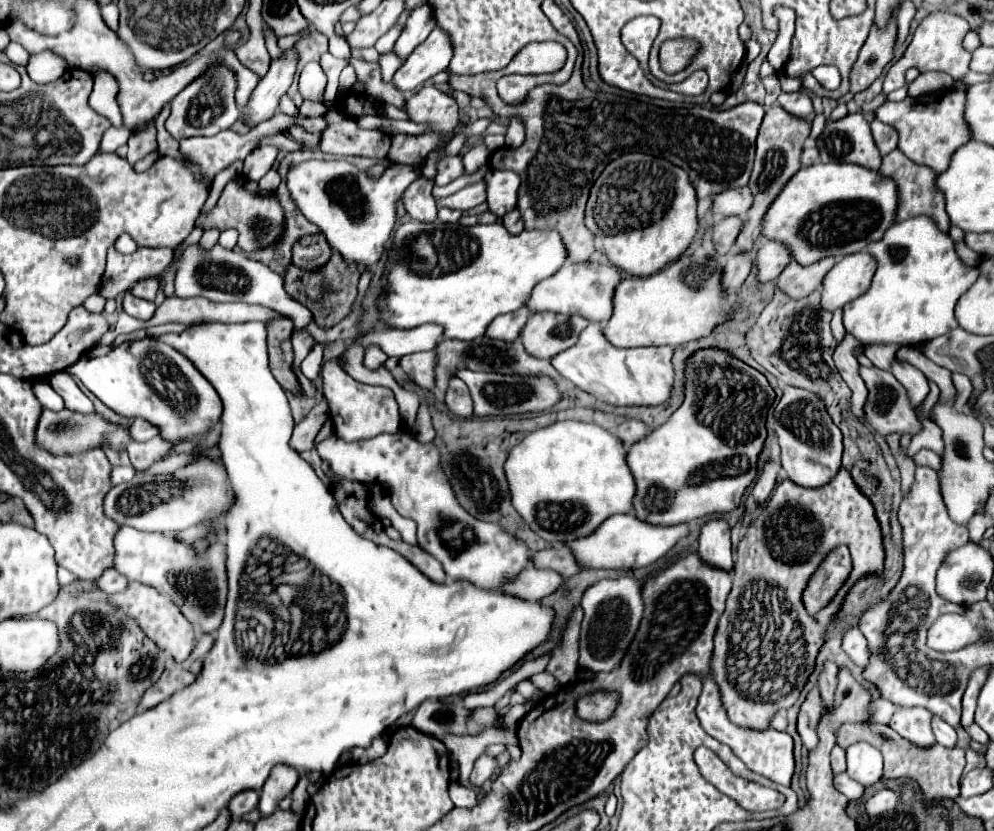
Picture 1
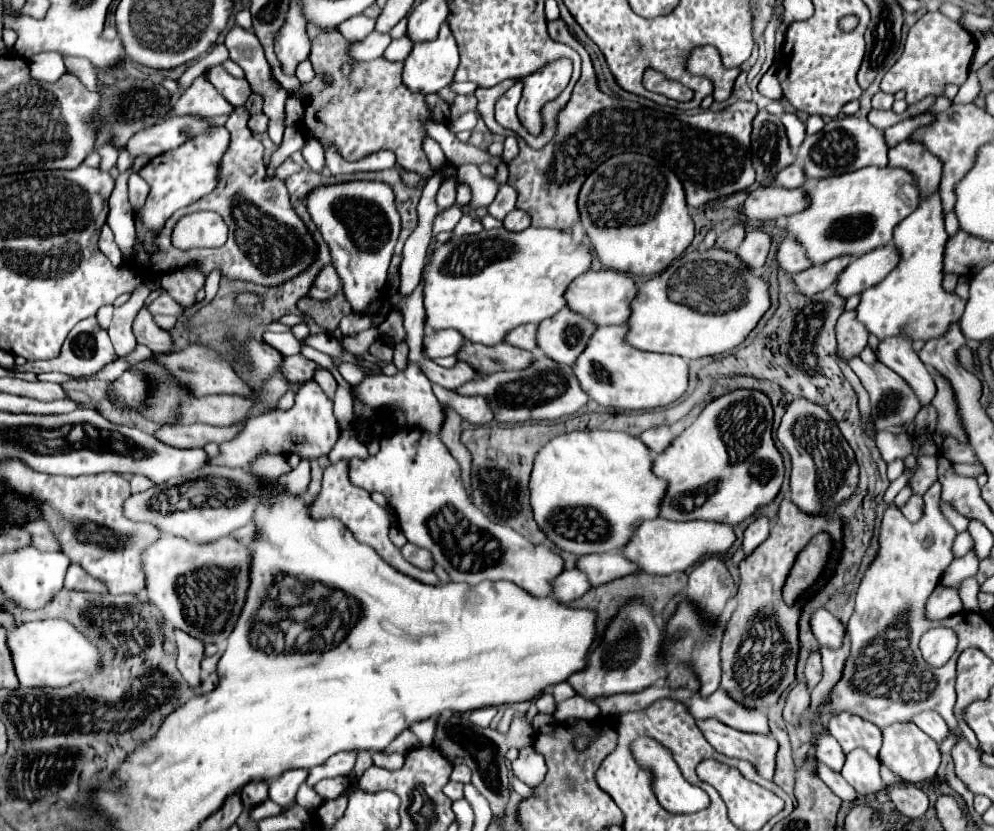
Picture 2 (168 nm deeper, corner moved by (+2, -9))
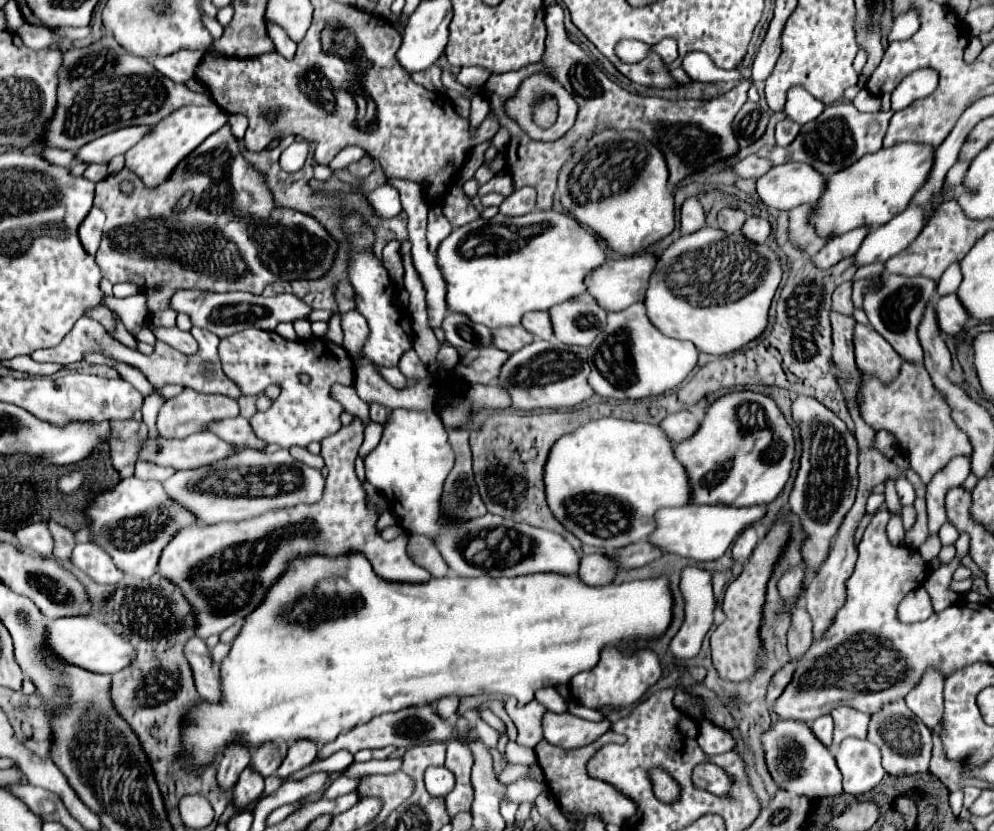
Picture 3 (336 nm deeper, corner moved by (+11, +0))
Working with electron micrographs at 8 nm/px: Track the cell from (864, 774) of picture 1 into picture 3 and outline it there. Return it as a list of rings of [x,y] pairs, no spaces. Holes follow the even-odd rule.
[[[845,739],[835,751],[835,761],[843,775],[843,791],[851,795],[871,791],[885,773],[877,747],[867,739]]]

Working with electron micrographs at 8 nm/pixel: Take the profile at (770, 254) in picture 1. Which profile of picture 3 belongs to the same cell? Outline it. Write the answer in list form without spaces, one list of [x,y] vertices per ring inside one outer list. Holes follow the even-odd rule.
[[[799,205],[789,211],[789,241],[803,253],[815,255],[817,251],[821,251],[827,239],[821,239],[815,235],[813,227],[807,223],[809,213],[811,213],[809,205]]]

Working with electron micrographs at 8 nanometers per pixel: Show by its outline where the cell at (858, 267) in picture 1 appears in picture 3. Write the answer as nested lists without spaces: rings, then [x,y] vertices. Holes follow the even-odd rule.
[[[909,205],[901,215],[893,217],[889,223],[873,229],[859,251],[855,253],[855,267],[869,263],[885,263],[893,255],[901,253],[925,227],[925,215],[919,207]]]

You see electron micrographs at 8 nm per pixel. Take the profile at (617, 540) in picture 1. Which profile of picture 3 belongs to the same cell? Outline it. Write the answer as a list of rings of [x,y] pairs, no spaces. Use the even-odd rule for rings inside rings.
[[[685,505],[685,507],[669,507],[657,511],[657,527],[649,541],[655,547],[661,547],[665,553],[675,553],[681,557],[689,557],[695,561],[713,561],[719,559],[731,545],[731,541],[745,527],[753,525],[757,519],[765,515],[765,505],[753,507],[729,507],[729,505]]]

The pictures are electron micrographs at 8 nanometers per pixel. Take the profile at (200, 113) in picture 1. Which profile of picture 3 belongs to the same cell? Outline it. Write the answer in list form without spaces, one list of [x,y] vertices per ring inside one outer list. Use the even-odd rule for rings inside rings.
[[[125,127],[117,129],[109,135],[103,135],[95,139],[93,143],[87,143],[77,151],[77,159],[85,163],[109,163],[115,155],[127,153],[135,143],[139,143],[141,137],[149,135],[153,127]]]

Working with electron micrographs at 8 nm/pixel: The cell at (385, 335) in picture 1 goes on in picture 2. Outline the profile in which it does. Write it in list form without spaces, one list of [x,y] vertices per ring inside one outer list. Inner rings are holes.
[[[434,330],[424,336],[424,348],[430,358],[456,356],[464,344],[464,336],[458,330]]]

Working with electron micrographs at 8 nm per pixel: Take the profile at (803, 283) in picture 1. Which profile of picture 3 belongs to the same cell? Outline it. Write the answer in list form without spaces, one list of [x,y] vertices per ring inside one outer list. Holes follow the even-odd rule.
[[[859,227],[859,229],[849,231],[847,235],[839,235],[839,237],[829,239],[829,243],[811,259],[813,265],[817,269],[829,269],[829,267],[837,265],[841,259],[855,255],[869,231],[871,231],[871,227]]]

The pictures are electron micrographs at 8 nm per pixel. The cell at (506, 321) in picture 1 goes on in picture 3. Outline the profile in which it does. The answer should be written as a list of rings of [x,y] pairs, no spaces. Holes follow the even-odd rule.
[[[545,311],[541,313],[529,313],[523,315],[521,319],[521,327],[525,327],[525,331],[529,331],[531,335],[535,335],[537,339],[553,339],[553,331],[551,331],[551,323],[549,323],[549,315]]]

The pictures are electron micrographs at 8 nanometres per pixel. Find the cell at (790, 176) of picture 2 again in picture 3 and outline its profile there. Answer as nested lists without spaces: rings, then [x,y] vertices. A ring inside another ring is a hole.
[[[751,155],[751,157],[743,159],[743,161],[737,161],[737,163],[733,165],[733,171],[735,171],[737,175],[741,175],[741,177],[755,177],[755,179],[757,179],[757,177],[765,175],[771,167],[773,167],[773,163],[771,163],[769,159]]]

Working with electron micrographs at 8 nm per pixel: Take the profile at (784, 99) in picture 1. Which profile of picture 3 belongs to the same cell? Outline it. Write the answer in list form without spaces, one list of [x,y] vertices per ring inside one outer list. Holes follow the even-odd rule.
[[[783,119],[777,123],[777,129],[775,129],[775,139],[777,139],[777,147],[787,147],[799,133],[799,125],[793,123],[791,119]]]

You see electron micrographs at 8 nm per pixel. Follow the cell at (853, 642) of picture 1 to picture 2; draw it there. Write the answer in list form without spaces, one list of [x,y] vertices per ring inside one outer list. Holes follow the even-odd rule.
[[[818,608],[810,616],[810,628],[818,644],[840,644],[842,642],[842,624],[826,608]]]

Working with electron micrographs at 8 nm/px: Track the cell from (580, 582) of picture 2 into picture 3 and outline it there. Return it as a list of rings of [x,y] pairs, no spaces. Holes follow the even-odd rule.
[[[595,553],[595,555],[581,557],[581,567],[577,571],[577,577],[581,579],[581,583],[585,583],[589,587],[607,585],[607,583],[611,583],[613,575],[615,575],[615,569],[607,555]]]

